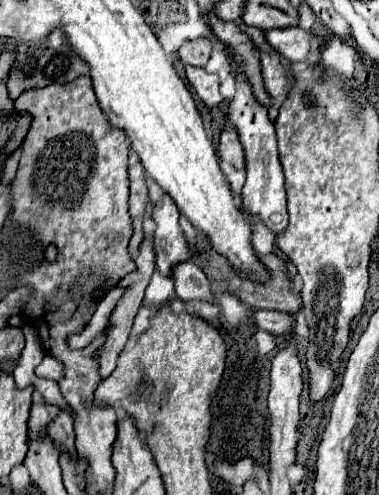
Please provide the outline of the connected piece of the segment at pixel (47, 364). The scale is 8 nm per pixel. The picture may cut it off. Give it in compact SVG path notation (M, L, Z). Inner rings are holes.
M46 355L42 359L42 363L36 367L36 375L52 379L52 381L58 381L62 377L62 365L52 355Z

